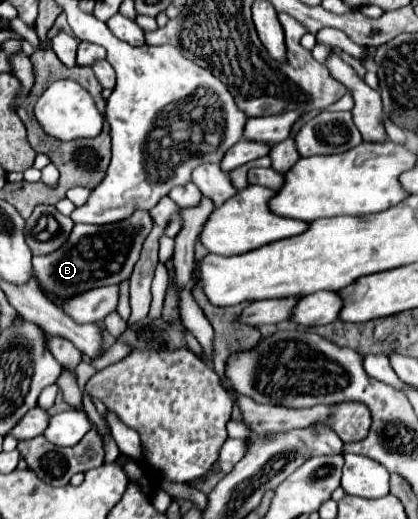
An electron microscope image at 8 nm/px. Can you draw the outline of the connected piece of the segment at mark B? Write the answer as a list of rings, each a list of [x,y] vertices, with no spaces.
[[[137,211],[125,221],[117,221],[111,225],[75,225],[61,249],[49,255],[33,257],[33,273],[43,293],[53,303],[71,299],[93,287],[119,285],[121,281],[131,277],[133,265],[137,263],[143,241],[149,235],[151,227],[153,219],[149,211]]]

